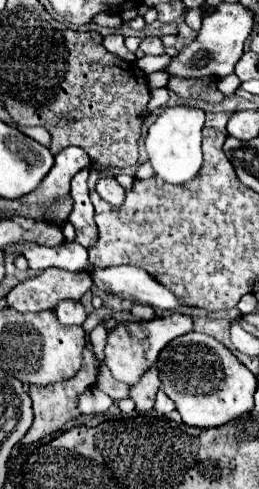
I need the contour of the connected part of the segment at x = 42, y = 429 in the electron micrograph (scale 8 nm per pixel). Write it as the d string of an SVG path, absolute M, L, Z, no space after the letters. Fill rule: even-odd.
M84 347L84 361L82 361L82 369L72 377L72 379L66 379L66 381L58 381L58 383L52 383L52 385L44 385L44 387L36 387L36 385L30 385L30 397L32 397L32 407L34 407L34 423L30 427L30 431L24 435L24 439L18 443L20 447L26 447L26 445L32 445L40 439L44 439L46 435L50 433L56 433L56 431L62 431L64 425L76 417L80 417L80 411L78 411L78 395L82 395L86 389L90 389L92 385L96 383L96 367L94 367L94 355L88 347Z

